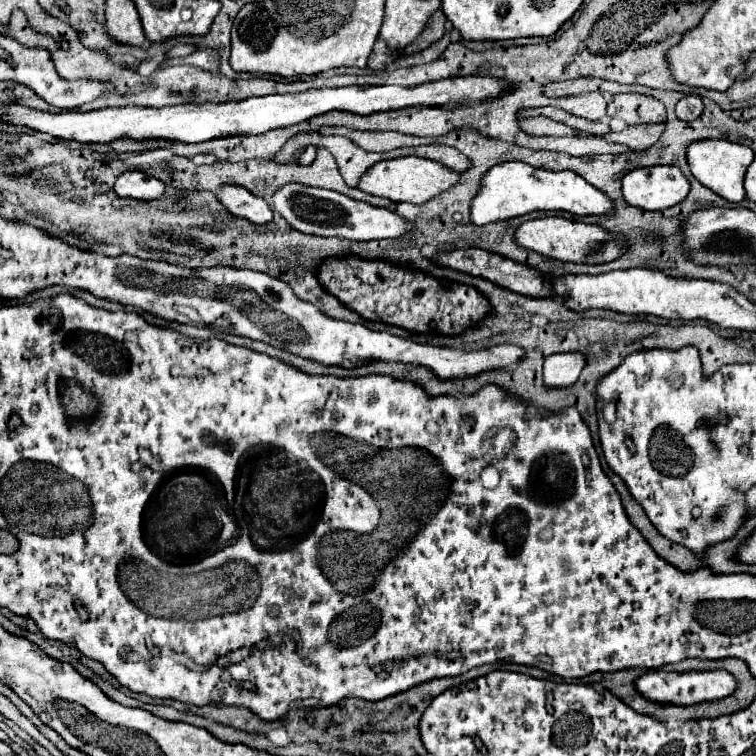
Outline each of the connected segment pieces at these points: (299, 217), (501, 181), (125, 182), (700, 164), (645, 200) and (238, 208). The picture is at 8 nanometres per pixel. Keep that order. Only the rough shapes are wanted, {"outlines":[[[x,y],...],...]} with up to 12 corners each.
{"outlines":[[[283,185],[273,209],[307,235],[377,241],[401,215],[343,193]],[[495,165],[471,203],[487,225],[545,209],[607,215],[577,173]],[[127,171],[115,181],[119,197],[159,199],[165,183]],[[695,141],[691,173],[731,203],[743,179],[755,153],[747,145]],[[677,167],[623,177],[623,197],[645,211],[681,203],[689,181]],[[223,185],[217,197],[235,217],[273,221],[271,207],[245,187]]]}

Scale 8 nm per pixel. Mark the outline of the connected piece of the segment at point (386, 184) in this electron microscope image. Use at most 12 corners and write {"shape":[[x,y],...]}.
{"shape":[[423,157],[379,161],[359,189],[425,203],[461,173]]}

